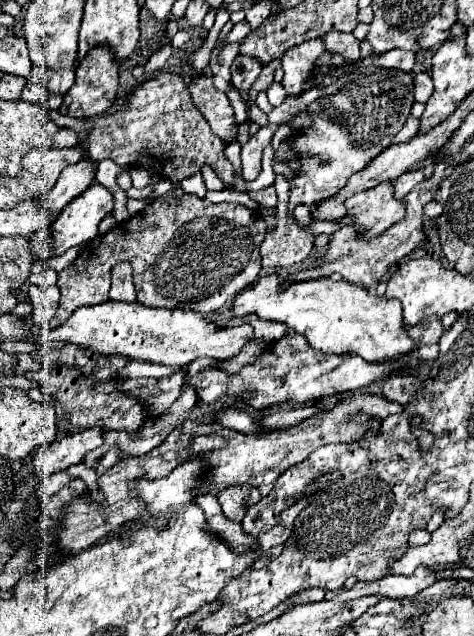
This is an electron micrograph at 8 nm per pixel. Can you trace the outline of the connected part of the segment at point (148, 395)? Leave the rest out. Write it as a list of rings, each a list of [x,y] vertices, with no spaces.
[[[181,370],[161,380],[153,378],[125,380],[121,390],[125,390],[127,396],[137,396],[145,404],[149,416],[159,416],[177,400],[177,392],[181,390]]]

